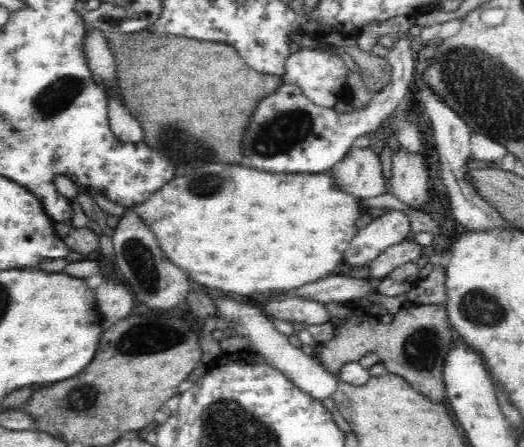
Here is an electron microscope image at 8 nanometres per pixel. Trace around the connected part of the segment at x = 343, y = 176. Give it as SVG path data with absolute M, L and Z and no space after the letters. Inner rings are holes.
M353 145L344 158L329 171L339 189L359 200L381 196L389 191L381 159L369 147Z

